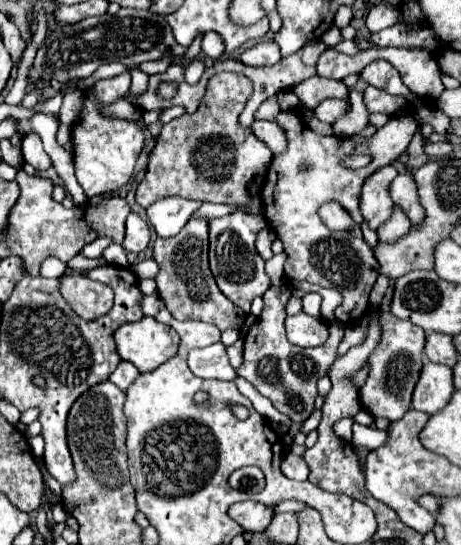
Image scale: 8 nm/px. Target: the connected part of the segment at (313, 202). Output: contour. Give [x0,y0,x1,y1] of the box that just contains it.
[261,111,415,323]

